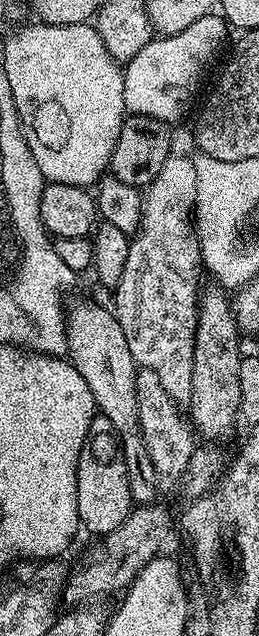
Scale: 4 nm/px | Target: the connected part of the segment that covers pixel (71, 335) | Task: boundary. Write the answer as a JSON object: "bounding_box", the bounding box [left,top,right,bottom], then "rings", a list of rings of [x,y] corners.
{"bounding_box":[64,304,158,505],"rings":[[[80,304],[67,313],[64,329],[68,339],[67,359],[76,367],[78,374],[82,374],[86,386],[90,386],[90,394],[94,394],[99,415],[110,418],[110,426],[114,426],[120,438],[133,505],[153,503],[157,499],[158,485],[154,464],[150,462],[138,422],[138,365],[130,354],[130,346],[126,346],[126,334],[122,334],[115,311],[111,307],[103,308],[100,304]]]}

